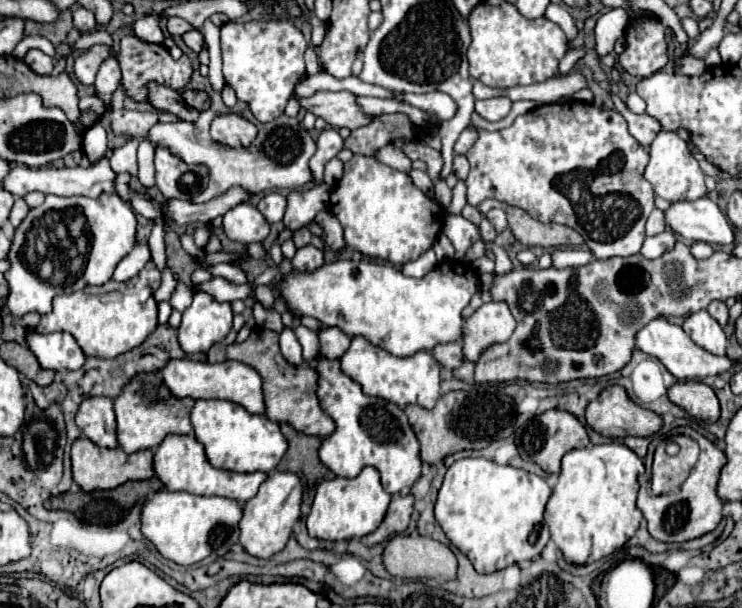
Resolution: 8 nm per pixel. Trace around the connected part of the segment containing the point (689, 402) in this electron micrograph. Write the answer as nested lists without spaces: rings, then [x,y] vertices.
[[[686,380],[686,382],[676,382],[668,390],[668,398],[684,408],[690,416],[702,420],[702,422],[716,422],[720,416],[720,402],[716,398],[716,392],[698,380]]]

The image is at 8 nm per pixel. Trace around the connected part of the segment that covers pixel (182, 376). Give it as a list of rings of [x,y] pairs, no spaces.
[[[170,360],[162,370],[162,378],[164,378],[164,384],[178,398],[184,398],[184,396],[190,396],[194,400],[220,398],[220,400],[236,402],[254,414],[266,412],[264,392],[262,392],[262,376],[258,376],[256,368],[250,368],[248,364],[242,364],[238,360],[226,360],[220,364],[194,362],[194,360]]]

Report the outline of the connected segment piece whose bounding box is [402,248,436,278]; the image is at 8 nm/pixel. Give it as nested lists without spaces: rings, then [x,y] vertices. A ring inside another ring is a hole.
[[[430,248],[430,250],[426,250],[420,258],[404,264],[404,266],[402,266],[402,272],[404,272],[406,276],[420,278],[420,276],[424,276],[426,272],[430,272],[434,266],[436,266],[436,254],[434,254],[434,250]]]

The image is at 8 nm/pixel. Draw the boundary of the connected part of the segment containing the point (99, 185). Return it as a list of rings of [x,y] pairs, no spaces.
[[[108,158],[100,160],[98,164],[90,168],[74,166],[74,168],[28,168],[28,166],[14,166],[12,172],[6,176],[2,188],[12,192],[14,196],[24,196],[32,190],[40,190],[44,194],[58,194],[58,196],[72,196],[72,194],[82,194],[90,198],[98,198],[102,192],[114,194],[114,182],[116,182],[116,172],[110,168]]]

